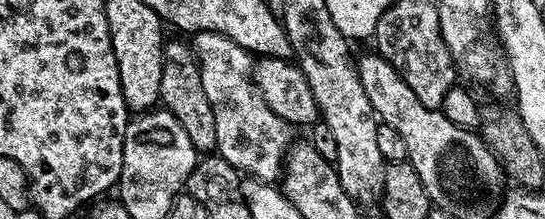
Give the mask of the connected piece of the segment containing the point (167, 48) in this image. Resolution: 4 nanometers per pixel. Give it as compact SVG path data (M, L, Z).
M167 40L162 47L162 70L160 71L160 105L168 110L184 127L188 139L192 139L192 147L196 147L199 154L206 155L217 150L216 143L216 115L212 115L212 103L208 103L208 95L204 95L204 83L200 83L200 67L198 58L194 56L193 48L182 41Z

